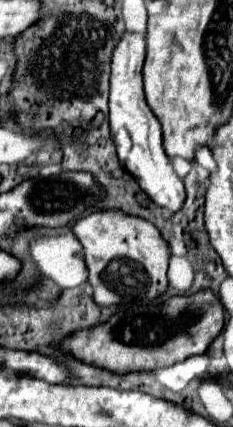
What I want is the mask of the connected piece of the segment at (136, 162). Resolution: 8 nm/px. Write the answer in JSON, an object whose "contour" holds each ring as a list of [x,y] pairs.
{"contour":[[[126,31],[124,39],[116,45],[112,55],[112,77],[110,77],[110,131],[114,145],[118,149],[120,163],[136,177],[138,185],[148,193],[148,197],[164,207],[166,211],[176,211],[184,203],[184,183],[172,169],[168,155],[162,147],[160,121],[146,103],[142,87],[142,65],[146,57],[146,39],[138,33]]]}

